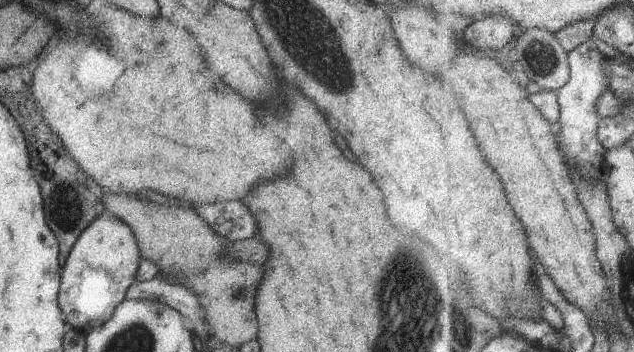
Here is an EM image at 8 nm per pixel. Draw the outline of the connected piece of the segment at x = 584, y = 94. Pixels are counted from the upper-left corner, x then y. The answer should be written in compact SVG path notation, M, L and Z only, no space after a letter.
M593 38L568 52L572 76L569 83L557 91L561 127L558 141L564 157L570 158L578 166L583 178L601 180L603 185L608 185L610 169L605 159L605 146L599 137L601 117L596 110L596 105L601 95L611 89L603 69L604 59L607 57L595 47L596 40L597 38Z

